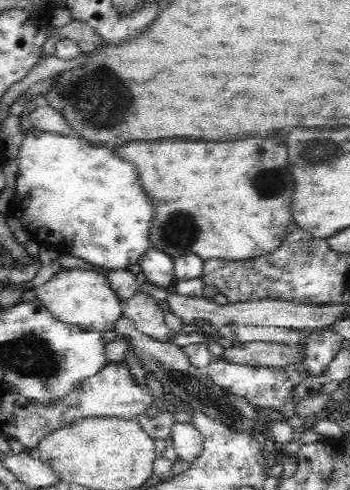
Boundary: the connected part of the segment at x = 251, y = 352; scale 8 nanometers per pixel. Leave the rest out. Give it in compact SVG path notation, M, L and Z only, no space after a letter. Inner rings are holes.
M251 342L225 348L222 360L238 365L287 366L288 363L299 362L299 356L299 345Z

